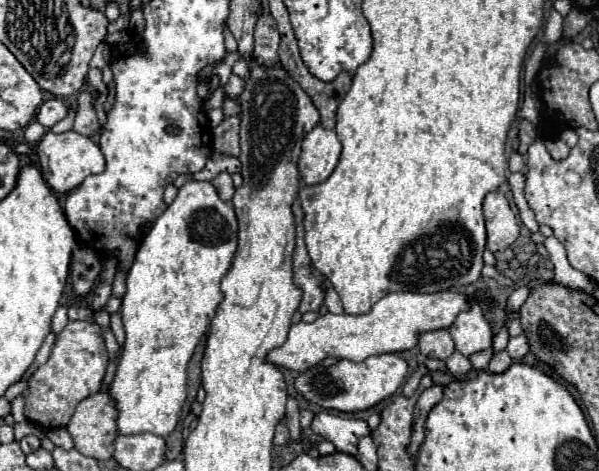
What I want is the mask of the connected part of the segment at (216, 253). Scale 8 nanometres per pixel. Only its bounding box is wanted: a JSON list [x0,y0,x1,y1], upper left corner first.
[110,181,238,437]

